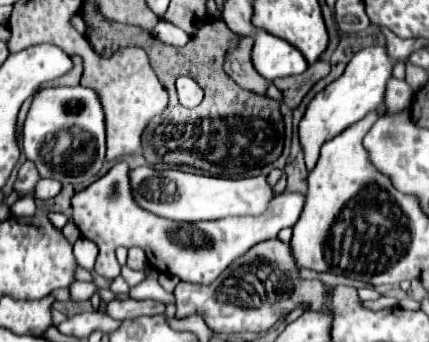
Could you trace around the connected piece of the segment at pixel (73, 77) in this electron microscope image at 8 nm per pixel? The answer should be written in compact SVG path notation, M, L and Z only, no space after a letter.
M72 56L72 62L74 62L74 68L68 74L64 74L62 78L50 82L50 86L76 86L76 84L80 84L80 76L82 76L82 70L84 70L82 58L80 56Z

